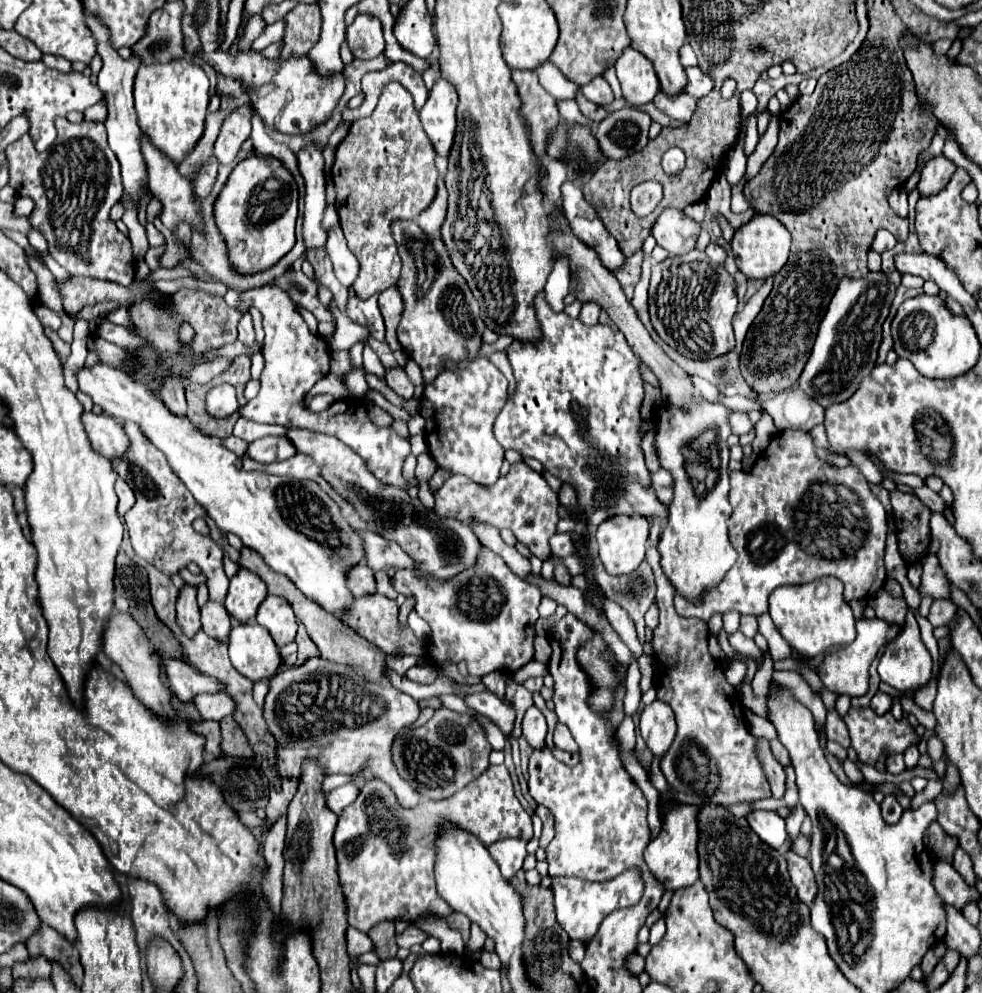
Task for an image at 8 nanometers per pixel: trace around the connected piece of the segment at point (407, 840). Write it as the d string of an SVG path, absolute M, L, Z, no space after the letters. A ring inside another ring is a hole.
M490 765L480 779L474 779L458 791L456 795L442 799L442 801L426 801L424 807L414 807L406 809L400 807L396 795L384 781L380 779L370 779L360 787L360 795L356 803L346 807L340 815L336 833L334 833L334 847L336 847L336 857L338 857L338 875L340 883L346 895L346 905L348 905L348 923L356 927L362 933L368 933L374 925L382 921L408 921L416 923L422 917L448 917L452 913L452 907L438 895L436 889L436 879L434 879L434 865L436 865L436 839L440 837L442 825L452 823L474 837L478 837L484 847L490 847L496 841L504 839L532 839L532 821L530 815L522 809L520 801L514 795L512 779L508 775L508 769L504 765Z

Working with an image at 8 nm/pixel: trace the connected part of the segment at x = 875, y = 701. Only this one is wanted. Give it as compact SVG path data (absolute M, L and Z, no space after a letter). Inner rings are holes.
M878 691L878 693L872 697L870 707L876 711L876 715L884 715L884 713L888 713L888 711L892 709L892 701L894 701L894 699L892 699L888 693Z

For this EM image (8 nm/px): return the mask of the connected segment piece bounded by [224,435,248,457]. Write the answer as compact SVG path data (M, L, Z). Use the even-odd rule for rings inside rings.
M232 435L230 439L226 439L224 445L226 445L230 451L234 451L238 457L244 457L244 455L246 455L246 447L248 447L248 443L242 441L242 439L238 439L238 437L234 437L234 435Z

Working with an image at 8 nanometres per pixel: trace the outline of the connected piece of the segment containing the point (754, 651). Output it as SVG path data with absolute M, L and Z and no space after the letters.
M736 631L728 637L728 641L735 651L751 656L757 664L758 669L760 668L763 663L761 658L762 652L757 647L753 639L747 638L740 631Z

